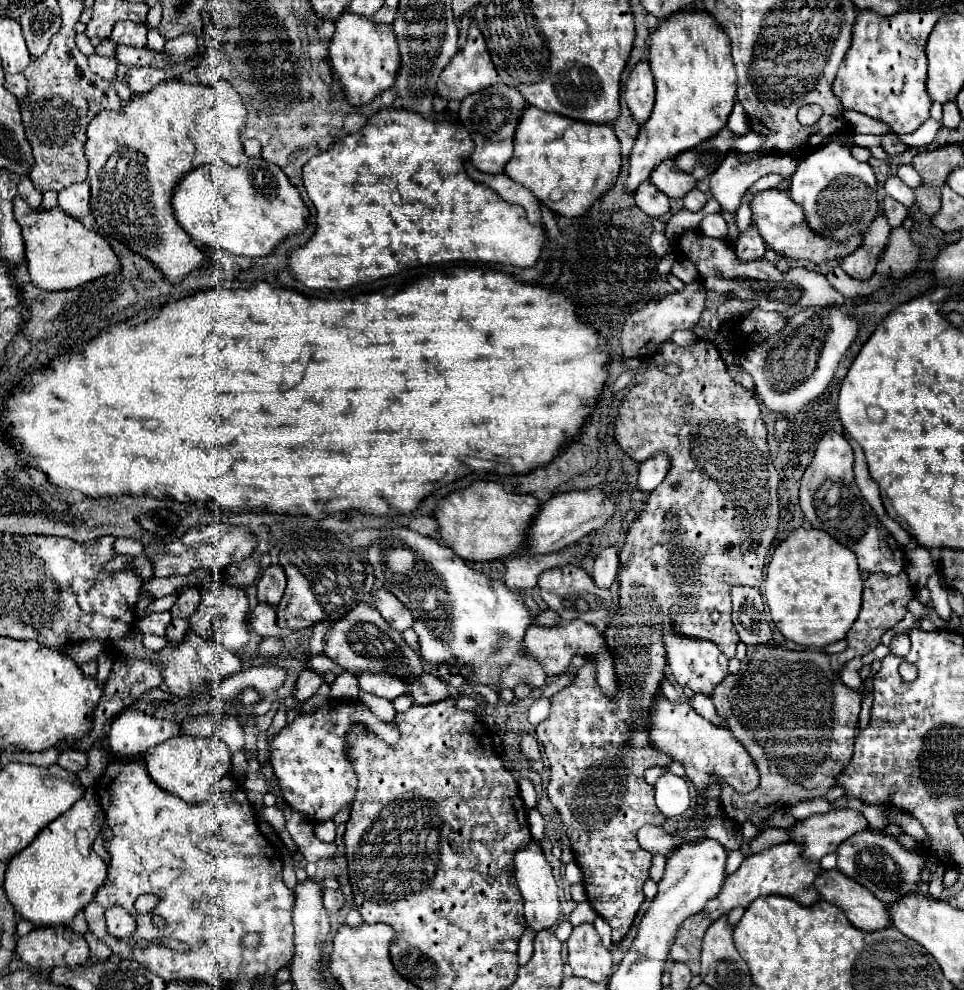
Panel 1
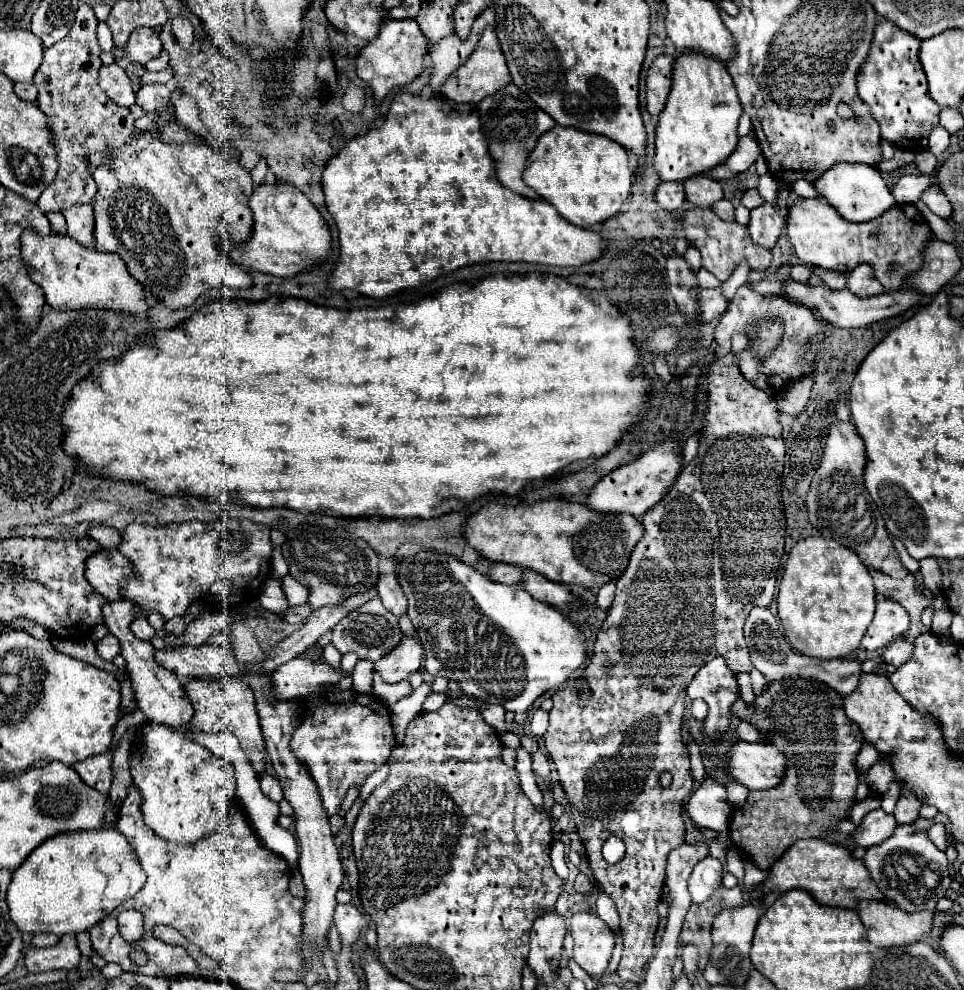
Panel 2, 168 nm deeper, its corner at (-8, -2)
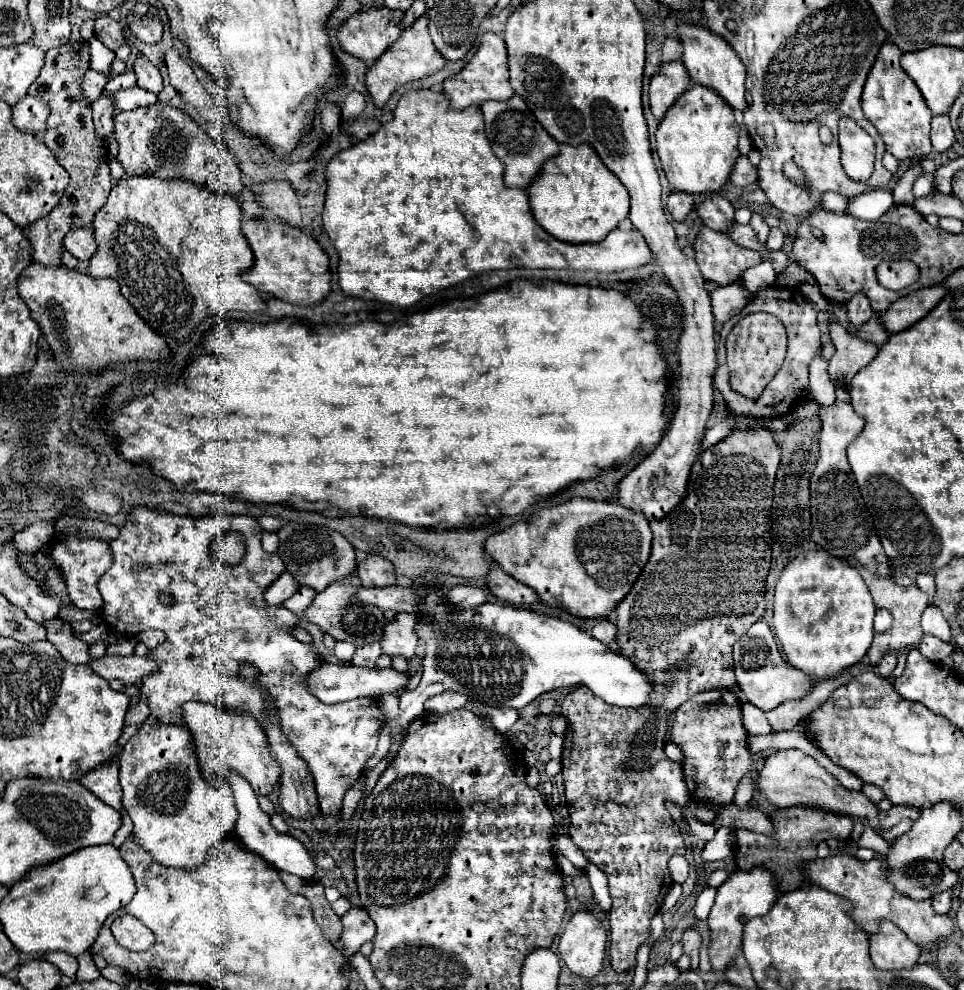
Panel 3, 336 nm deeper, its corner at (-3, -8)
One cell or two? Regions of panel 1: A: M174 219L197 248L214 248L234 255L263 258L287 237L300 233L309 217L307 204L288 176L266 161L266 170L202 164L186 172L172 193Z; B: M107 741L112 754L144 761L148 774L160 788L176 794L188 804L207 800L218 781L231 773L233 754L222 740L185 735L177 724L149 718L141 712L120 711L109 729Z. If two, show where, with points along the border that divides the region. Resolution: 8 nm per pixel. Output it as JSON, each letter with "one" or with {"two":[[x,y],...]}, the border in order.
{"A":"one","B":{"two":[[181,732],[164,741],[153,744],[142,755],[142,759]]}}

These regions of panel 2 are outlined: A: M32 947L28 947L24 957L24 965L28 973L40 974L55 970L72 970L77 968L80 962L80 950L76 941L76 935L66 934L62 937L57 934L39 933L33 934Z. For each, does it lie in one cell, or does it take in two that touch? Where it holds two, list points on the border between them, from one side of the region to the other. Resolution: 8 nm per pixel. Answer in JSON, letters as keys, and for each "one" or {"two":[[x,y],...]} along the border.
{"A":{"two":[[59,937],[58,941],[53,945],[45,947],[32,946]]}}

